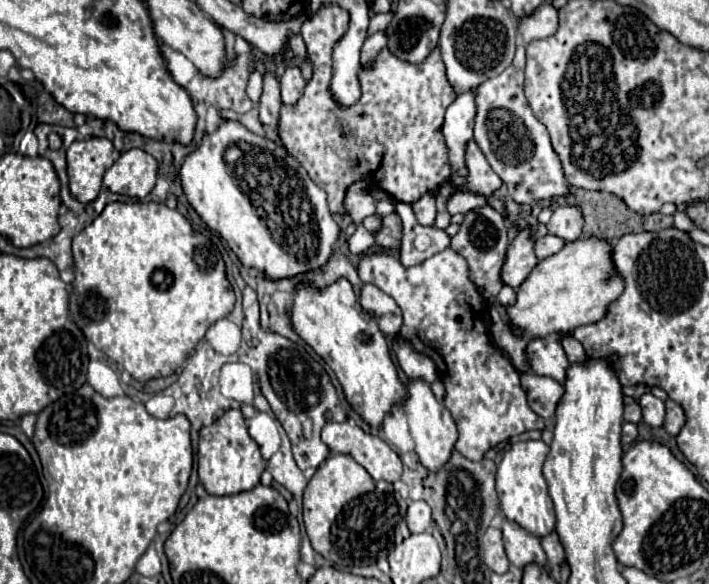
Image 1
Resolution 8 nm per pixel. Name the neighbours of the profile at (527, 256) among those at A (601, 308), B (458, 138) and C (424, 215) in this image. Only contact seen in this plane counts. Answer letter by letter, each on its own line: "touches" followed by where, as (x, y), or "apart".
A: touches (527, 276)
B: apart
C: apart

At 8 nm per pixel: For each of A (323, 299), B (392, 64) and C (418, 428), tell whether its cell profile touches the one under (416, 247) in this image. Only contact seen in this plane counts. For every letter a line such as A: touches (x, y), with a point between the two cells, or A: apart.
A: apart
B: touches (404, 202)
C: apart

